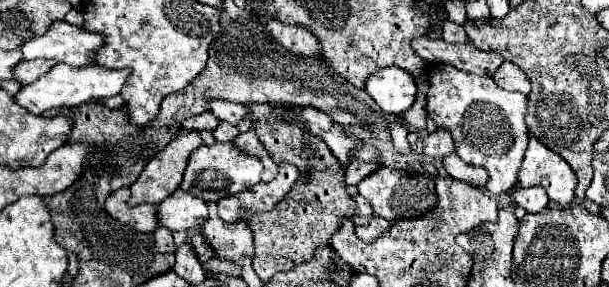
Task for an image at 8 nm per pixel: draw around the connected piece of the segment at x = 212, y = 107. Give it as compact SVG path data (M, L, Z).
M208 100L208 112L212 112L218 120L224 120L224 122L230 122L236 126L242 120L242 116L246 114L246 108L242 104L234 104L234 102Z

